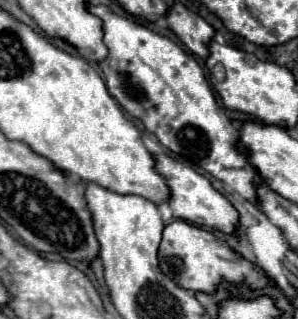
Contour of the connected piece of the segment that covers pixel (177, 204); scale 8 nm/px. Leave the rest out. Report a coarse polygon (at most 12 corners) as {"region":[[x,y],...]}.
{"region":[[153,155],[175,219],[233,233],[235,207],[203,175]]}

